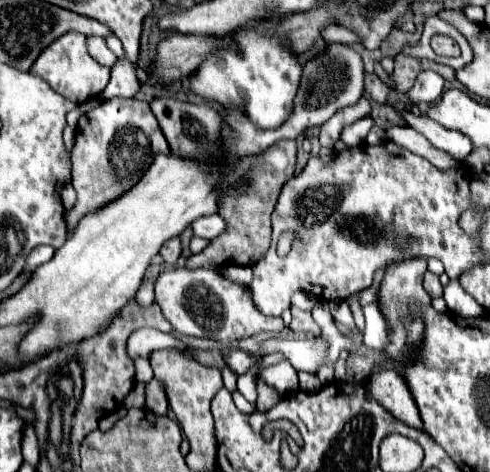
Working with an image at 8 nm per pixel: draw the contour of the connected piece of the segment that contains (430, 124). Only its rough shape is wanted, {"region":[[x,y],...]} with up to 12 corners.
{"region":[[411,111],[397,113],[433,147],[453,159],[471,153],[471,141],[463,133],[417,117]]}

